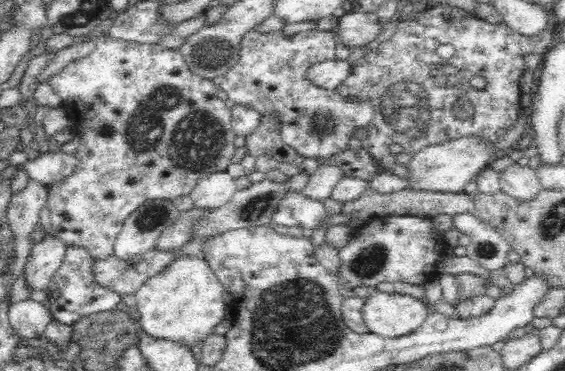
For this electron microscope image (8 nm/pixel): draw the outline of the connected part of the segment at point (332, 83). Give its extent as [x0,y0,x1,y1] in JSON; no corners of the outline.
[306,60,351,91]

